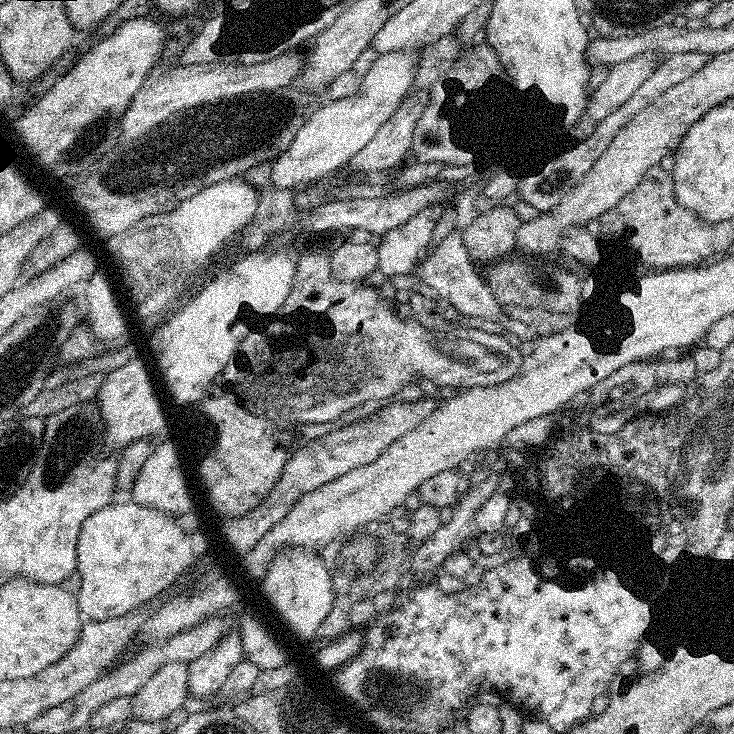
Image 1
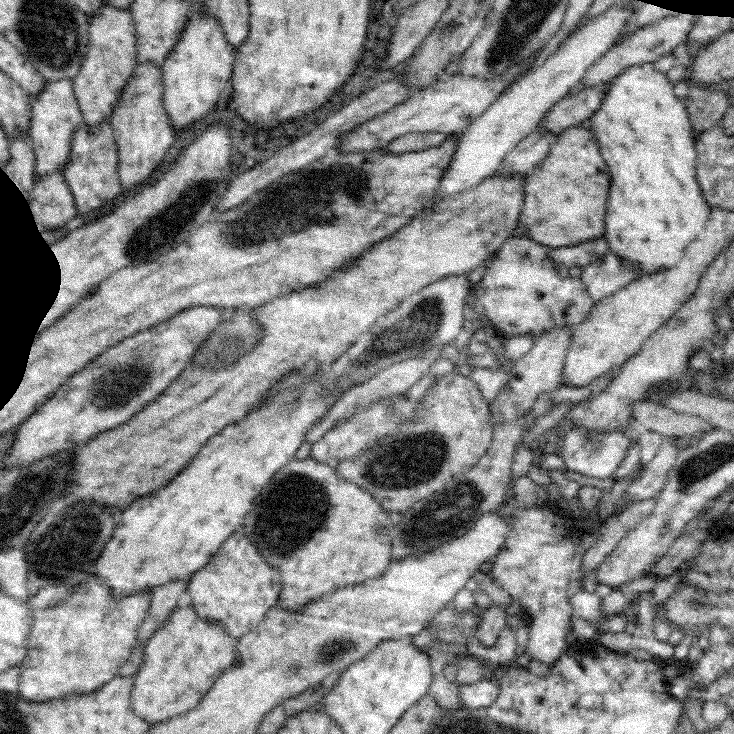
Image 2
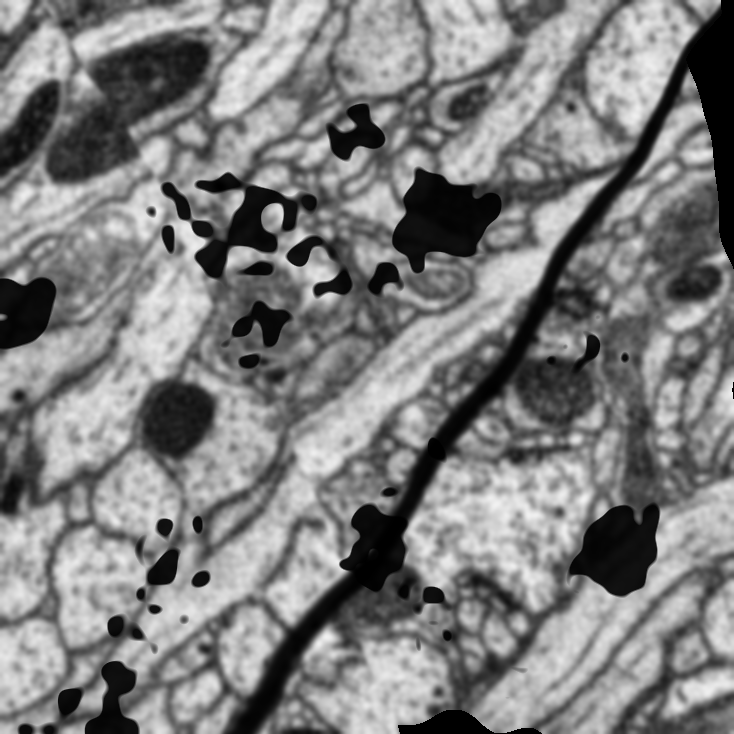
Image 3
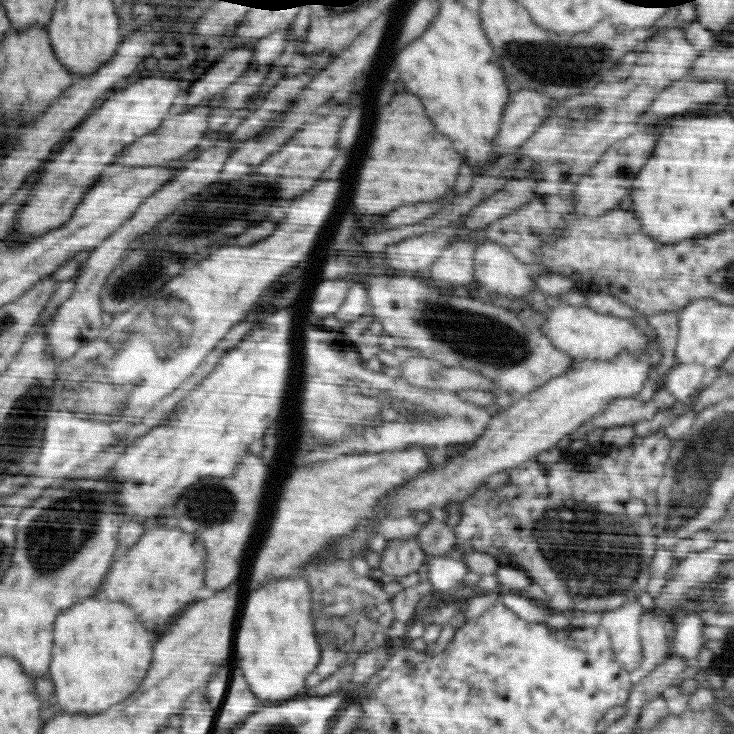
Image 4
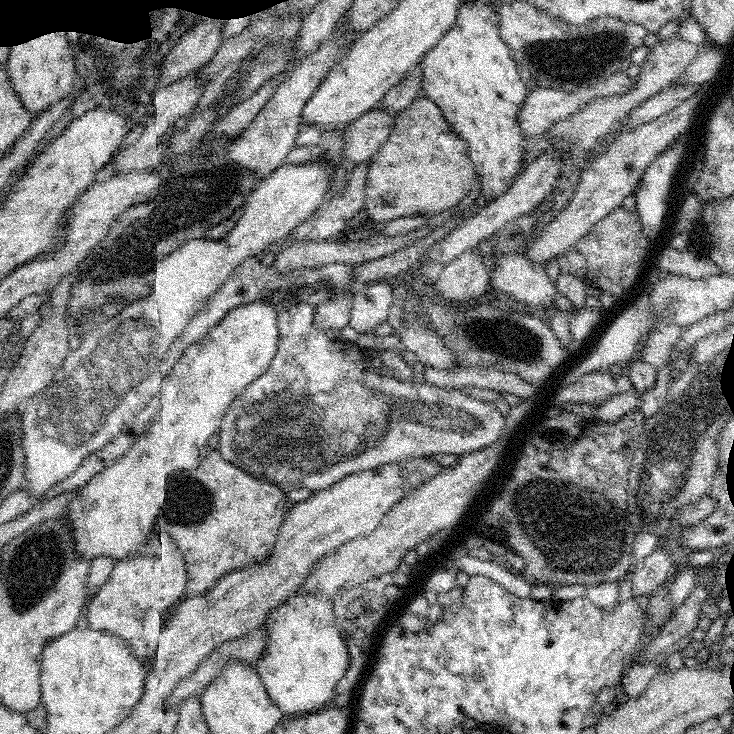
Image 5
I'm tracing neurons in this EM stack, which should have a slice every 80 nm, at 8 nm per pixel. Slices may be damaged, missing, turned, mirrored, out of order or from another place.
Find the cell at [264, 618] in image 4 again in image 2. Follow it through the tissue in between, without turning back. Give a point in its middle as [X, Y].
[370, 697]

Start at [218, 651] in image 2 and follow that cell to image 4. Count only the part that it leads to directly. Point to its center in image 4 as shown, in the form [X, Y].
[101, 653]

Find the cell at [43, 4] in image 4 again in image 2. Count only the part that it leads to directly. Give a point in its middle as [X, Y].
[160, 17]

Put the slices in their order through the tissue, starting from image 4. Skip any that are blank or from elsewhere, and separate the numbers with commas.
4, 5, 1, 3, 2

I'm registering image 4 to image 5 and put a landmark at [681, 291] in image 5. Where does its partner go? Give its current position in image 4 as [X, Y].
[717, 325]

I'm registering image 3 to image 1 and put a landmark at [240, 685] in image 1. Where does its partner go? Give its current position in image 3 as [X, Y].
[230, 702]

